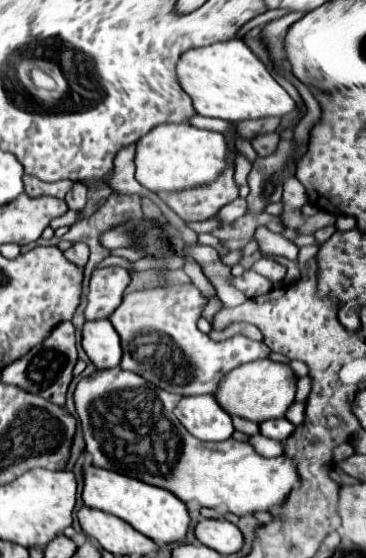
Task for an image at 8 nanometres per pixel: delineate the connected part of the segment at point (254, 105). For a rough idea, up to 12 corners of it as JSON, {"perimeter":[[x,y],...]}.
{"perimeter":[[239,38],[183,52],[175,76],[201,116],[295,108]]}

